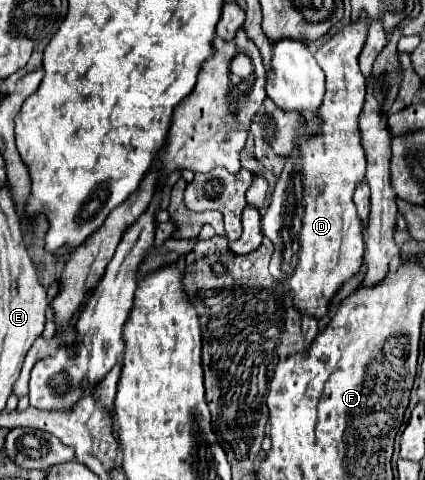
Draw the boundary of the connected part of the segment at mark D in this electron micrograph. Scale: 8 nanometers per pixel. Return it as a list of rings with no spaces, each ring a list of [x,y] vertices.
[[[360,20],[356,26],[348,24],[314,54],[318,64],[322,64],[326,72],[326,96],[322,108],[318,110],[318,116],[322,116],[324,124],[318,134],[310,136],[308,140],[300,140],[294,146],[292,154],[286,158],[286,166],[274,188],[272,202],[262,216],[262,234],[268,236],[274,244],[270,274],[284,276],[284,270],[288,270],[288,284],[294,294],[294,308],[300,312],[300,316],[316,316],[316,320],[324,320],[328,316],[330,300],[338,294],[346,280],[354,278],[360,272],[362,266],[364,228],[362,220],[358,218],[352,194],[356,184],[364,180],[366,170],[366,156],[360,146],[358,130],[358,116],[362,112],[366,94],[366,78],[358,68],[358,54],[366,42],[366,32],[368,26],[364,24],[364,20]]]

